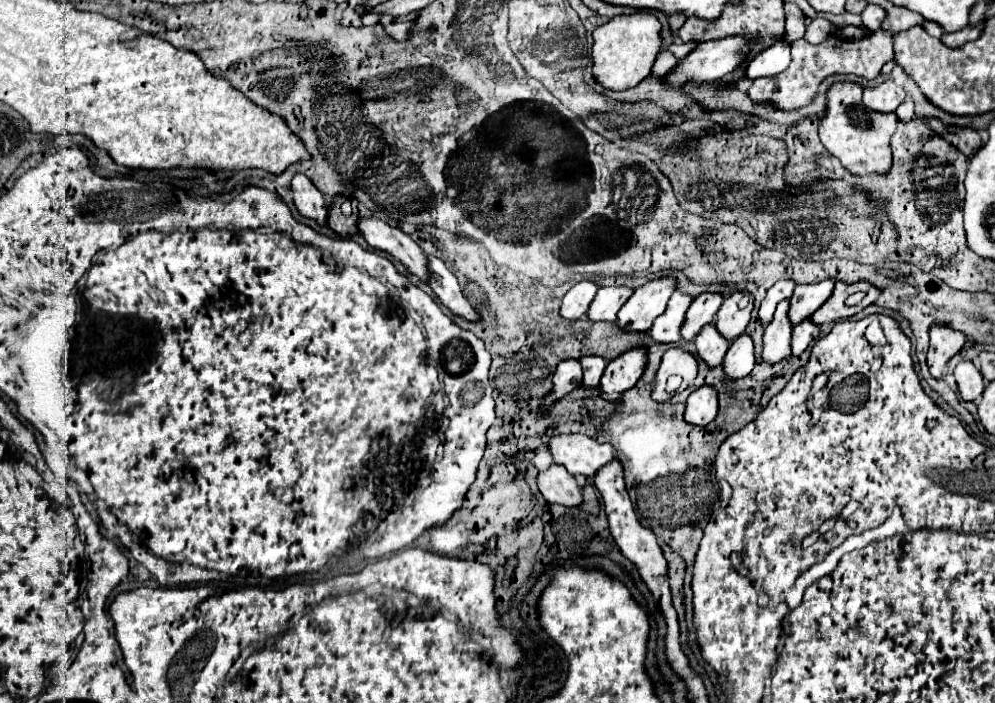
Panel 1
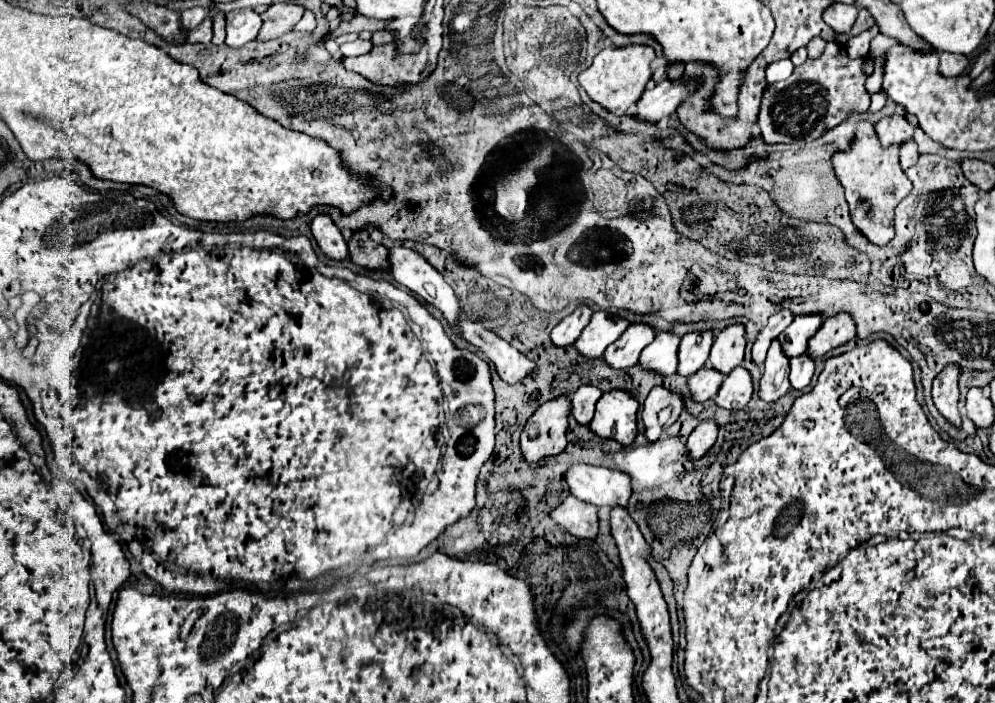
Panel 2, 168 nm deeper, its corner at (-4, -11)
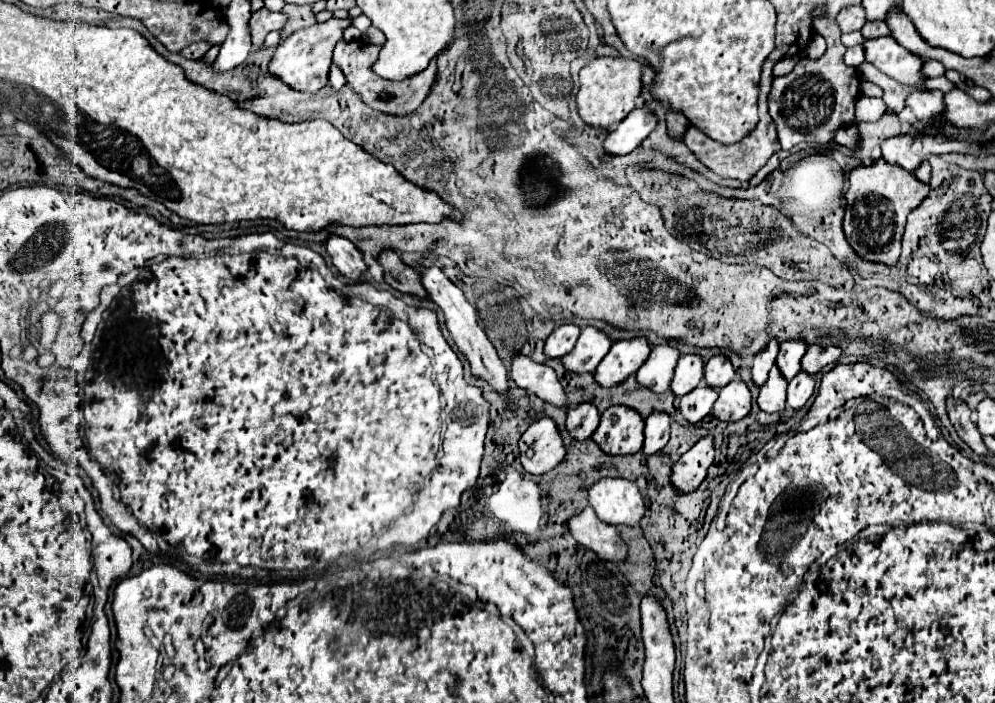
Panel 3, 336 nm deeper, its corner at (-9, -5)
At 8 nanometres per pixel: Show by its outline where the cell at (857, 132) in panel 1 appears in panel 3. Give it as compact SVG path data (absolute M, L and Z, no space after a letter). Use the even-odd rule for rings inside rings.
M877 158L871 166L859 164L849 174L847 208L845 208L845 236L861 258L895 264L901 254L901 236L907 214L921 204L929 194L929 184L919 182L905 168Z

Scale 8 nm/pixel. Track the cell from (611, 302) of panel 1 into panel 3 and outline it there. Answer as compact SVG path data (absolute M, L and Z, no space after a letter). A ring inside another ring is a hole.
M587 326L581 330L581 336L575 344L575 348L561 358L565 368L571 372L595 372L595 368L599 366L599 362L603 360L603 356L609 352L613 340L599 328L595 326Z

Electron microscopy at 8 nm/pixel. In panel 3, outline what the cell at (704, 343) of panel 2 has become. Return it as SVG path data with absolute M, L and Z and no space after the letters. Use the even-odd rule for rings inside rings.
M699 354L681 356L675 368L675 378L671 382L673 394L681 398L689 390L693 390L703 380L703 368L705 368L705 360Z

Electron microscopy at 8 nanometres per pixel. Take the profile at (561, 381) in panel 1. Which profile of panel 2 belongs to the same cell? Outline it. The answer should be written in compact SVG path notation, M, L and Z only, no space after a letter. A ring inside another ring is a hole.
M570 398L550 400L542 404L526 422L520 436L522 458L528 464L538 464L548 456L562 454L566 448L566 430L570 416Z

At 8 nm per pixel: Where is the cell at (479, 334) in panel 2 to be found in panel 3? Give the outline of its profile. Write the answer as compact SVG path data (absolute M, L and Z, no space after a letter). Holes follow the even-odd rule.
M515 354L511 358L511 380L519 386L525 388L527 392L537 394L539 398L555 404L555 406L565 406L565 392L557 380L557 374L553 368L545 364L533 362L525 354Z

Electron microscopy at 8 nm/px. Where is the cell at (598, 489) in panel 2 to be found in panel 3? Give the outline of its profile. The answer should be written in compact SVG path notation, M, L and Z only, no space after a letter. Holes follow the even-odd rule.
M601 478L589 486L589 504L603 522L637 526L645 502L639 488L627 478Z

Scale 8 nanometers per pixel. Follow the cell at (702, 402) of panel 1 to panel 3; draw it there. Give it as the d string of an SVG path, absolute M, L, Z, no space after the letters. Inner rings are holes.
M707 434L707 436L699 438L697 444L693 448L689 448L673 464L673 476L671 476L673 486L681 492L695 490L703 482L707 468L713 464L713 452L715 452L713 436Z

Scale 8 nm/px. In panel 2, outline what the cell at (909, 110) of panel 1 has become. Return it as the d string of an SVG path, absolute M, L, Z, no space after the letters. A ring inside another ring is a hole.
M908 140L908 142L904 142L902 146L900 146L900 166L902 166L902 170L906 172L908 168L912 168L916 162L918 162L918 148L916 148L916 144L914 144L914 140Z

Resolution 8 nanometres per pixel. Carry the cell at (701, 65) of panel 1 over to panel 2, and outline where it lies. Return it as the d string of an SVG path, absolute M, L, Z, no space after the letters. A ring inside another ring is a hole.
M666 80L662 84L656 84L654 88L644 90L644 96L640 96L634 118L640 122L652 122L652 124L660 122L662 118L676 112L678 104L688 92L690 88L684 86L682 80L678 82Z

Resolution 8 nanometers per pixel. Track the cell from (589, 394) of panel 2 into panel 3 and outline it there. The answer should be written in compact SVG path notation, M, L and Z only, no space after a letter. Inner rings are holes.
M581 402L567 412L567 430L575 440L589 438L599 426L599 412L593 402Z

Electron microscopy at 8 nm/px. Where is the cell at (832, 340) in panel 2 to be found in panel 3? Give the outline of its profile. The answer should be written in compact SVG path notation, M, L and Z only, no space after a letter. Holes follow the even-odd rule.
M811 344L807 346L807 352L801 360L801 368L805 368L809 374L817 374L823 366L833 364L839 360L841 356L841 348L839 346L819 346L819 344Z

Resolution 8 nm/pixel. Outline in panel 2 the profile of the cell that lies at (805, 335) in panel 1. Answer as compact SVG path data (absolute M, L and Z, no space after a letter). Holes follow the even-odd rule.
M808 354L790 360L790 384L794 390L802 390L810 384L814 374L814 360Z

